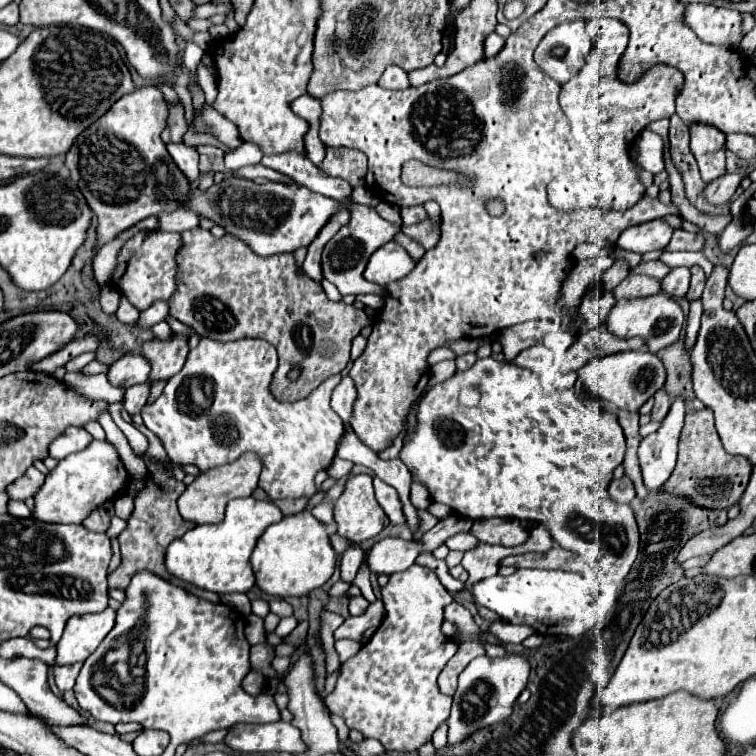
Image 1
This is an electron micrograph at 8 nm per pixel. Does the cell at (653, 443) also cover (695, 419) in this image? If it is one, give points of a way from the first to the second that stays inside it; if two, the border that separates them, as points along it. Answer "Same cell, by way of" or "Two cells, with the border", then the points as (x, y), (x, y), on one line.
Two cells, with the border (662, 488), (676, 467), (679, 437), (684, 425), (684, 418), (686, 418), (690, 408)

